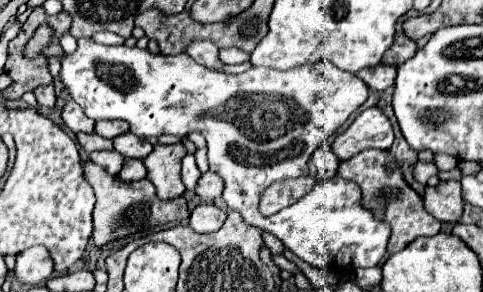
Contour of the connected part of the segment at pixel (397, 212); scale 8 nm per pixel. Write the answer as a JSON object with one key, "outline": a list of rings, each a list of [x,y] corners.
{"outline":[[[362,150],[350,160],[342,162],[338,168],[342,178],[358,182],[362,188],[362,202],[374,212],[374,216],[384,218],[392,226],[392,236],[388,242],[388,254],[404,250],[412,240],[420,236],[436,236],[440,232],[440,222],[424,210],[422,198],[404,182],[398,164],[392,160],[390,152],[384,150]]]}

